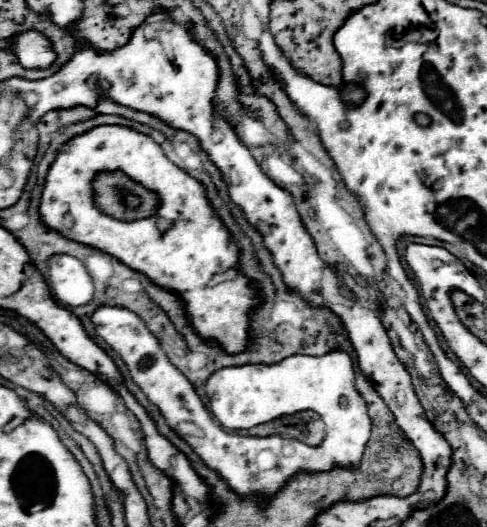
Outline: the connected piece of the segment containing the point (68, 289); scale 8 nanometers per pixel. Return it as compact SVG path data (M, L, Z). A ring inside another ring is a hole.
M70 255L53 256L49 271L48 284L58 302L66 306L82 306L92 300L94 284L80 260Z

